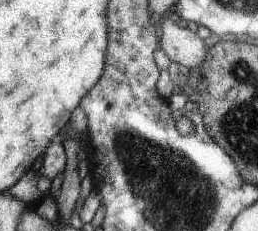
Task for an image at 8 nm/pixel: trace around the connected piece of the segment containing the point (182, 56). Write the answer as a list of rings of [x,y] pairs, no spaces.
[[[168,19],[160,23],[160,49],[169,57],[170,62],[176,62],[184,67],[196,67],[202,63],[207,48],[198,34],[188,28],[177,27]]]

